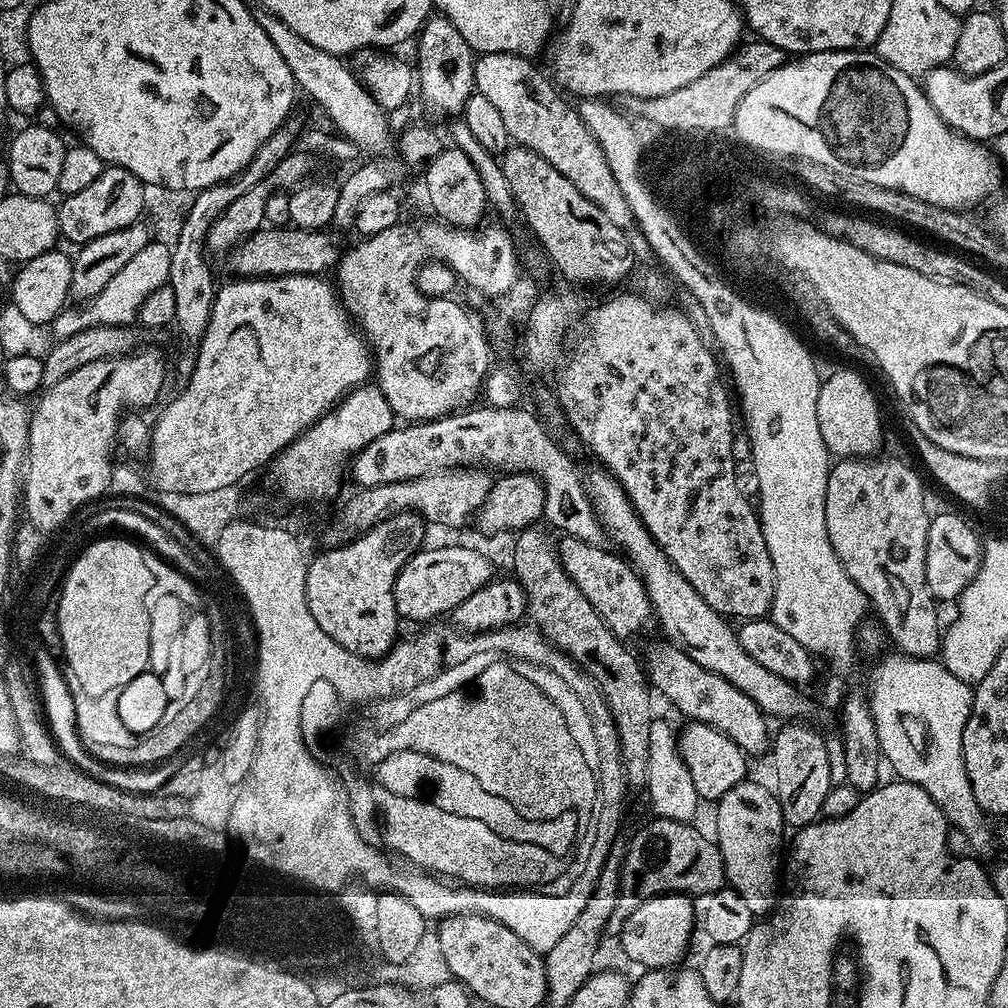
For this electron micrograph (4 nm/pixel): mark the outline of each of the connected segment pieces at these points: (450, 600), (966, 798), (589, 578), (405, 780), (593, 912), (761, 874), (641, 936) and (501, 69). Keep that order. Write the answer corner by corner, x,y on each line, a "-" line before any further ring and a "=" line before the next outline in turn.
440,546
426,549
419,549
400,568
392,590
397,617
421,624
439,619
446,612
453,613
494,576
487,558
479,556
472,548
=
903,654
895,655
896,656
886,657
885,660
873,670
872,677
868,680
868,692
866,691
868,709
874,718
874,726
878,730
880,755
887,763
888,760
892,763
892,768
896,771
895,775
899,777
899,779
910,782
911,784
917,784
919,788
926,790
926,794
930,794
930,798
934,798
934,802
944,812
944,816
947,818
949,825
951,825
953,829
960,828
961,834
972,843
974,851
988,852
992,848
992,840
994,844
994,832
988,829
988,823
990,823
989,817
980,809
980,804
974,798
974,790
970,786
970,778
966,774
966,762
962,758
962,730
970,718
973,689
966,682
962,682
962,678
954,678
954,674
950,674
950,670
946,670
939,659
917,658
915,656
905,656
=
571,538
563,542
562,559
566,574
578,586
578,590
582,590
586,602
594,606
604,625
614,635
621,638
640,636
651,624
653,627
654,613
648,601
648,591
627,559
619,560
614,553
603,552
600,544
587,544
=
388,748
388,752
378,752
378,758
372,761
373,778
381,784
386,790
385,793
394,796
414,796
417,795
427,782
431,770
438,774
444,771
444,777
441,778
440,784
444,789
437,791
438,807
452,810
455,813
468,812
468,816
479,817
490,825
490,830
495,834
502,834
507,838
518,838
524,843
530,843
537,849
545,848
548,852
560,856
563,852
568,852
572,848
572,843
576,840
576,815
575,811
568,811
552,820
528,821
522,815
515,812
510,805
494,802
493,798
488,795
486,790
479,784
468,784
468,796
464,796
464,773
462,770
444,765
444,756
436,758
436,752
424,754
424,748
420,750
411,750
408,748
=
609,855
608,861
593,884
591,894
585,900
585,905
582,906
580,912
575,913
565,933
558,938
558,942
554,942
554,946
543,957
549,1001
553,1000
560,1006
567,1005
568,999
582,986
582,982
586,982
592,975
594,971
592,963
596,960
596,947
600,944
600,934
605,933
607,919
618,905
620,861
619,855
=
745,778
741,784
736,784
720,799
715,801
716,833
714,839
724,859
724,878
735,892
742,894
747,908
753,917
763,918
775,909
778,893
776,893
776,879
782,876
782,852
780,847
784,844
784,815
780,803
776,801
776,793
771,787
764,784
755,784
752,778
=
665,892
641,899
629,911
624,925
618,932
620,948
644,970
668,970
675,960
680,959
688,948
688,939
694,933
696,910
691,895
=
485,52
477,55
474,66
475,91
498,110
498,114
502,116
502,122
506,122
509,137
519,147
529,148
531,152
536,152
542,158
546,158
546,162
550,162
550,166
554,166
554,170
558,170
563,176
570,178
570,182
574,182
574,186
578,186
581,194
590,198
590,202
594,202
594,206
598,206
598,210
602,210
602,214
606,214
606,218
610,218
610,222
614,222
614,226
627,229
633,223
632,211
606,162
602,146
594,138
594,134
588,129
586,122
582,122
579,111
573,105
571,108
563,100
565,97
559,91
556,93
548,85
547,78
532,64
535,63
529,57
518,56
514,52

